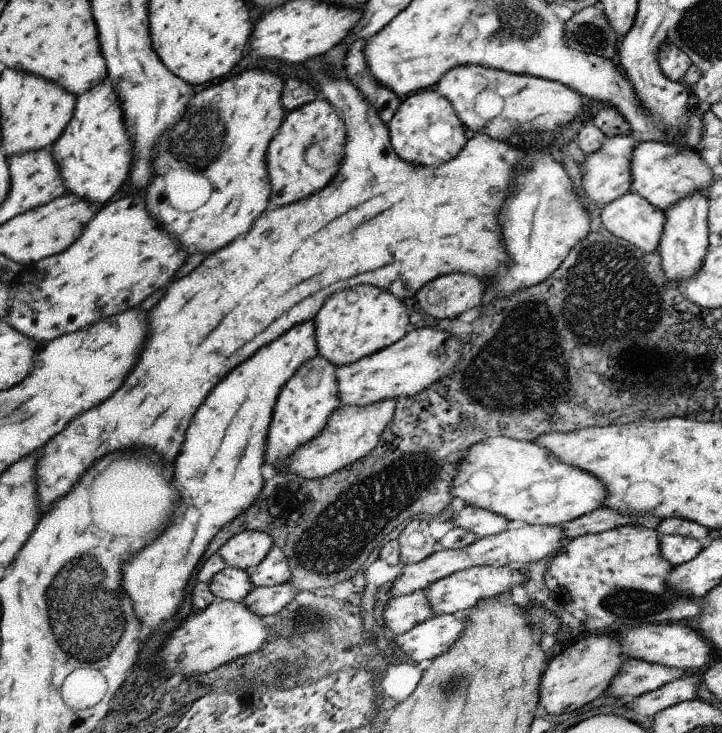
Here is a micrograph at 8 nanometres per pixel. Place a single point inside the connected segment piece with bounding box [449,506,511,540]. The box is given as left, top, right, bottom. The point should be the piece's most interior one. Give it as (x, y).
(482, 523)

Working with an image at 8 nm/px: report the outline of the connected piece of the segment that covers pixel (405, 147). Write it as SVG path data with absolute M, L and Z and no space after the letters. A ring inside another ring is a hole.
M435 88L421 90L419 94L411 94L403 98L393 118L389 120L387 128L395 156L423 168L443 166L445 162L451 162L451 158L455 158L459 150L467 146L463 132L465 128L463 124L459 124L459 118L455 116L455 108L451 108L451 104L443 96L439 96Z

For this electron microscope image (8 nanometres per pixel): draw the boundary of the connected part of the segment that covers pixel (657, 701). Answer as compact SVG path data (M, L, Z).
M681 676L681 678L673 680L673 682L667 682L667 684L659 686L657 690L647 692L647 694L635 698L635 700L631 702L631 712L637 714L637 716L655 716L657 712L661 712L661 710L665 710L665 708L671 708L671 706L675 706L675 704L679 704L679 702L697 700L697 686L699 686L699 682L703 682L703 680L699 680L697 676L689 676L689 678L687 678L687 676Z

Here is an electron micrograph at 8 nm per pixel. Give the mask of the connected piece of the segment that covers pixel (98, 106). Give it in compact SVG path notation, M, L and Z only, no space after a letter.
M101 80L91 90L77 96L75 114L59 142L53 144L51 154L59 164L61 178L65 182L67 194L79 196L91 204L105 206L117 194L121 184L127 182L131 172L131 138L125 126L125 114L111 80Z

